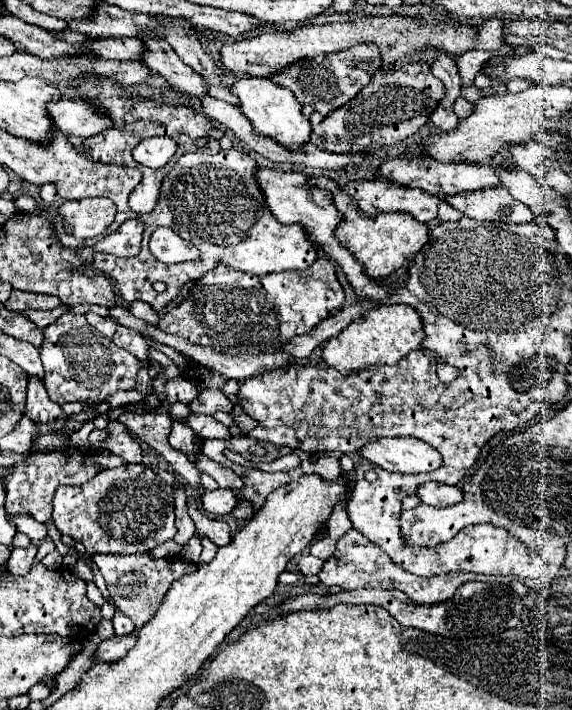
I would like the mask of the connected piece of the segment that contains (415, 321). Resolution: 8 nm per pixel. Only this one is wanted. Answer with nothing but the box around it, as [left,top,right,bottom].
[322,304,424,374]

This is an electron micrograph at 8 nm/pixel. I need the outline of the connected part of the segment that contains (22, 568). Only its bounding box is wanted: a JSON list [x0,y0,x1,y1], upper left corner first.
[8,544,38,576]

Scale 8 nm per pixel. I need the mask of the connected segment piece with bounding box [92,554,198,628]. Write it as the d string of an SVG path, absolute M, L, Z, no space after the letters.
M94 554L92 560L98 564L116 608L122 610L136 624L136 628L142 628L154 616L158 604L162 602L164 594L168 592L174 580L198 568L180 558L152 558L148 554L130 554L130 556Z

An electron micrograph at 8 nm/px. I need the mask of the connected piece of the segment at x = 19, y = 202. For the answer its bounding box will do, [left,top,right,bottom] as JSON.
[14,194,38,212]

